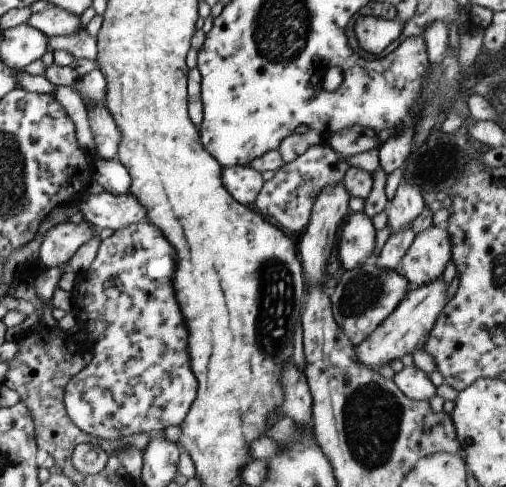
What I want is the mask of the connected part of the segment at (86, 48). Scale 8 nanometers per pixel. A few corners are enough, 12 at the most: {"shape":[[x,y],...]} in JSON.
{"shape":[[78,35],[48,38],[48,51],[64,50],[76,59],[94,61],[96,37]]}

